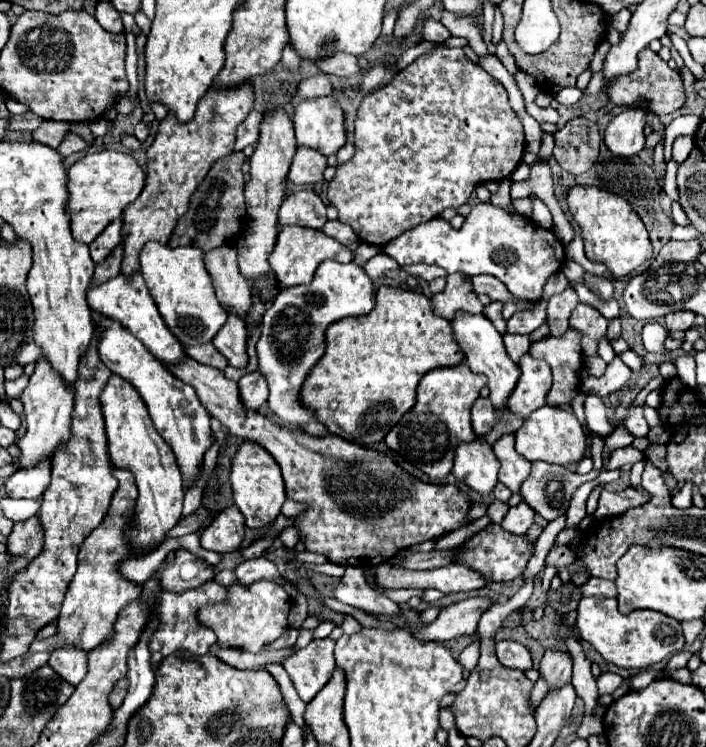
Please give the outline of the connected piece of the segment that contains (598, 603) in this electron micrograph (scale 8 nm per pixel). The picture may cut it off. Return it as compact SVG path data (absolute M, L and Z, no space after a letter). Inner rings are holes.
M600 595L580 599L576 629L580 633L580 639L590 643L604 657L606 663L614 663L616 667L624 669L652 667L682 651L686 643L682 627L676 619L650 609L638 609L628 615L622 615L616 607L614 597L600 597Z

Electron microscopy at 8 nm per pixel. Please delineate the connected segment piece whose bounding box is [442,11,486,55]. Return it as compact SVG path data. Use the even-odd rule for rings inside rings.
M444 11L442 23L444 23L444 27L448 27L448 31L450 31L454 37L464 37L464 39L468 39L468 41L470 41L470 47L476 51L476 55L484 55L486 45L484 45L482 35L480 35L478 21L472 19L472 15L464 17L464 15L454 15L454 13L446 13L446 11Z

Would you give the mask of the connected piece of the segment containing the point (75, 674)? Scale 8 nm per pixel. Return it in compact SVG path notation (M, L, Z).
M58 647L58 649L52 651L48 665L62 679L66 679L72 685L78 685L86 675L88 659L86 659L86 653L80 651L78 647Z

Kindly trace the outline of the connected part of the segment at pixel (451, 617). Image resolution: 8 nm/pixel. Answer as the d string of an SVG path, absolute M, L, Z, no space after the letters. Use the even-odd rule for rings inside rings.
M470 597L470 599L458 601L454 605L442 607L436 621L432 621L430 625L426 625L418 631L412 631L412 635L416 639L420 639L420 643L428 643L428 641L442 643L442 641L448 641L458 635L474 635L476 627L478 627L478 619L488 605L492 605L490 599Z

